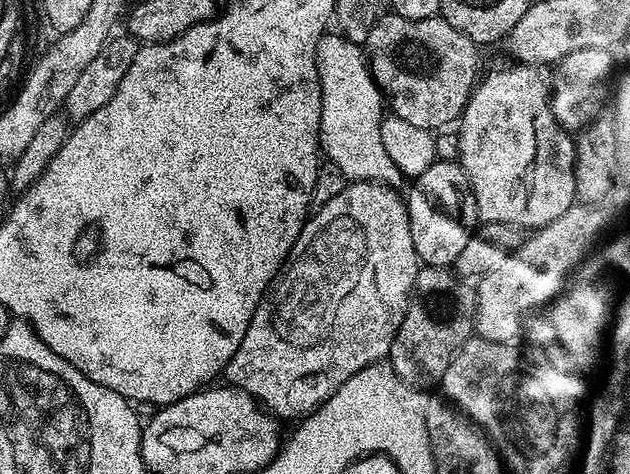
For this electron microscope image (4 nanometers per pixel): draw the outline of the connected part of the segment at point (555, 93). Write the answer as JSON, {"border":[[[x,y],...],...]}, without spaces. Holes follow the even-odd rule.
{"border":[[[604,46],[580,48],[558,59],[554,70],[554,87],[548,90],[550,111],[559,126],[567,132],[577,132],[599,117],[602,97],[607,97],[610,78],[610,53]],[[606,81],[607,86],[606,86]]]}

